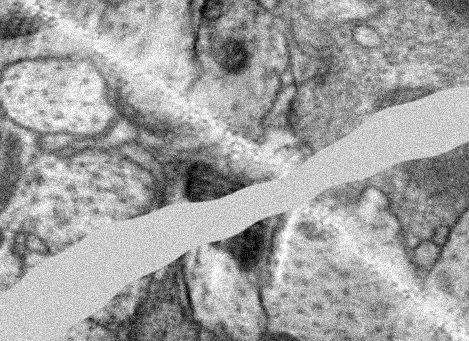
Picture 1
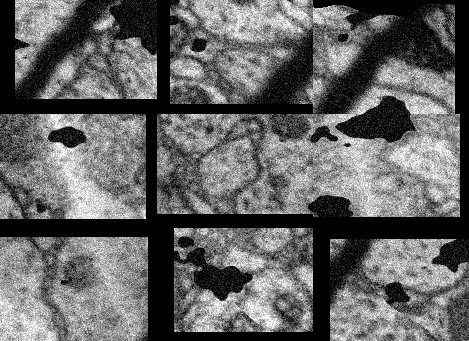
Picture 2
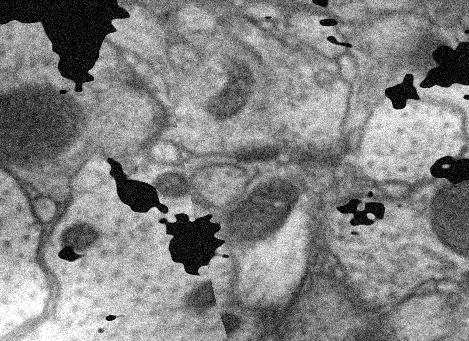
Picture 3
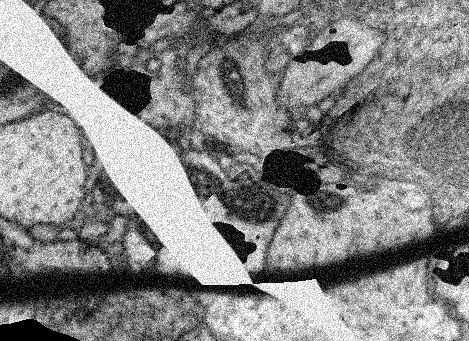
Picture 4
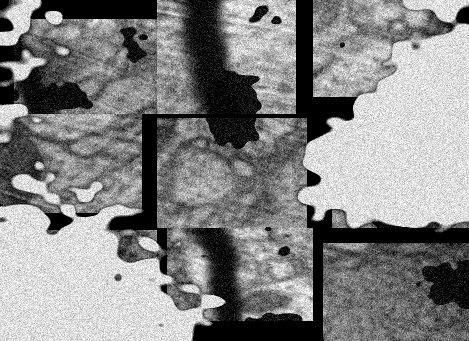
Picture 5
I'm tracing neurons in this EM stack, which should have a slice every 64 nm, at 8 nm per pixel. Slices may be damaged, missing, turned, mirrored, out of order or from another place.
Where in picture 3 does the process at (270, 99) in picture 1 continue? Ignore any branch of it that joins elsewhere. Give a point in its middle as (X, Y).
(217, 111)

